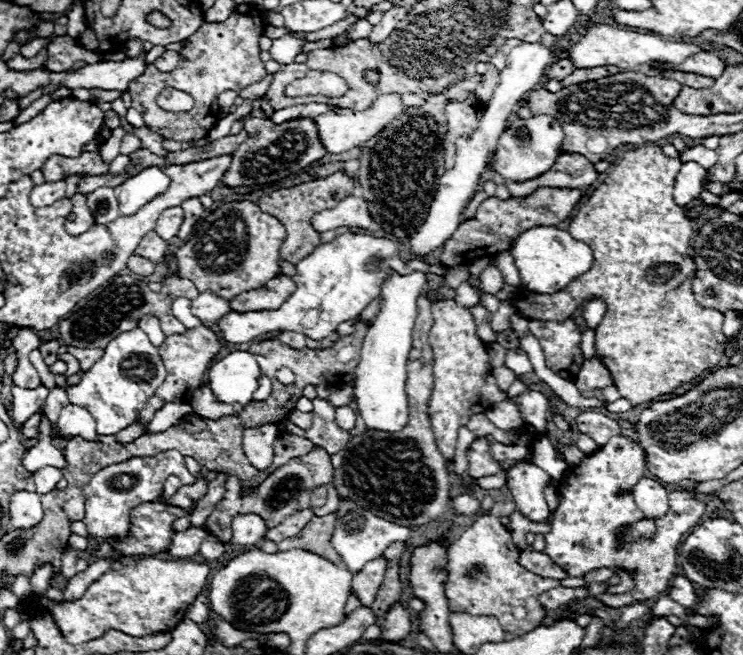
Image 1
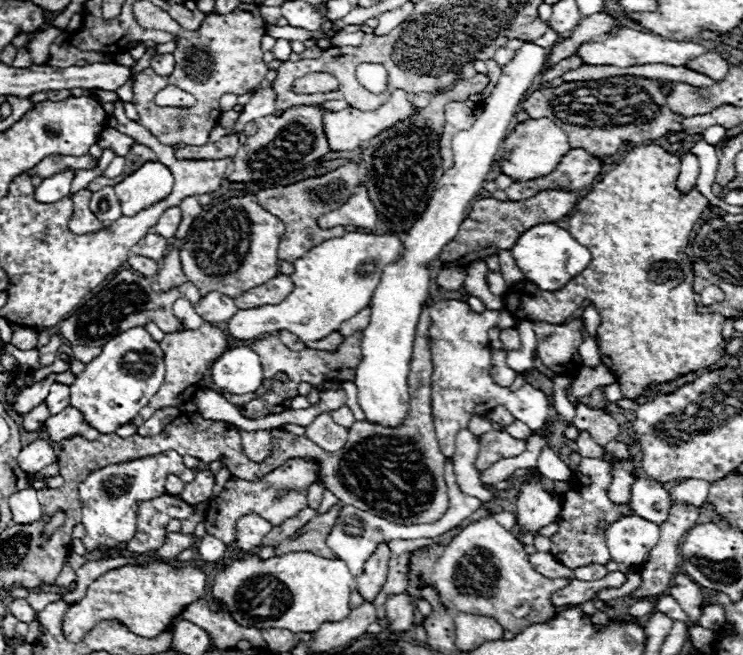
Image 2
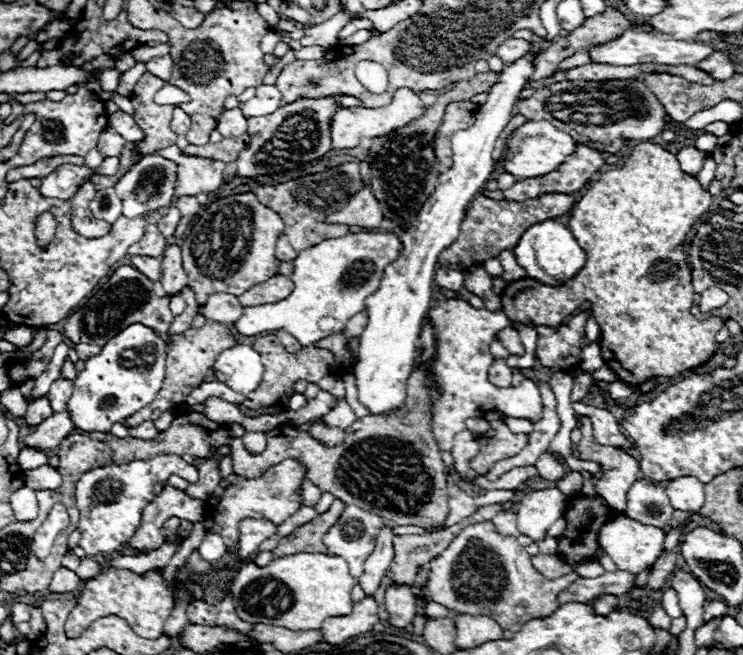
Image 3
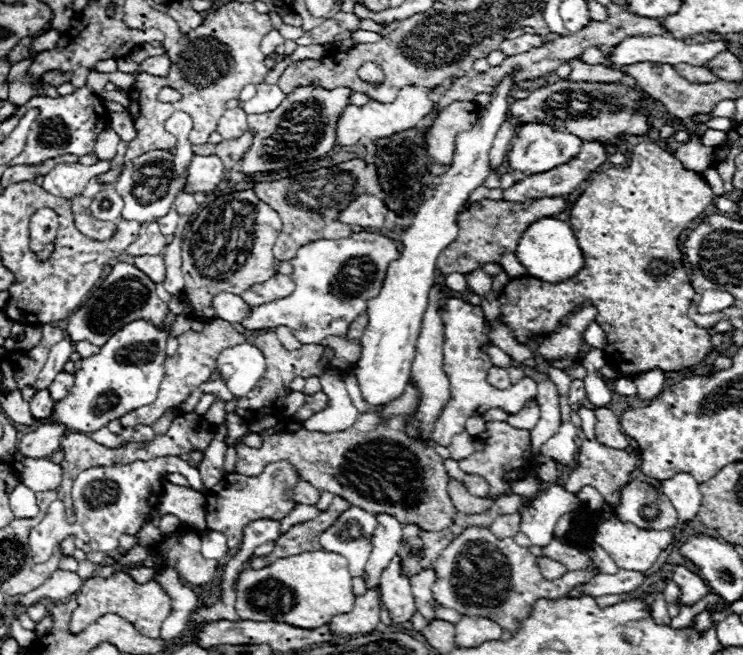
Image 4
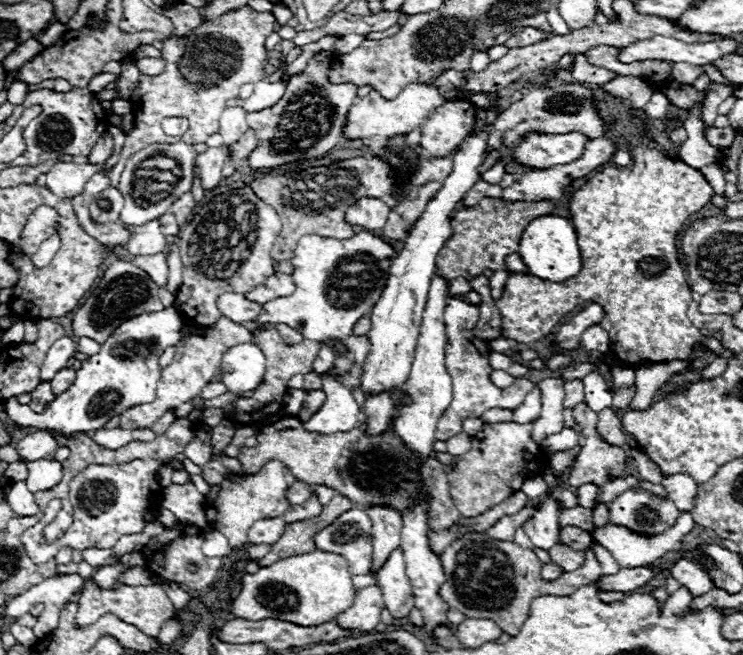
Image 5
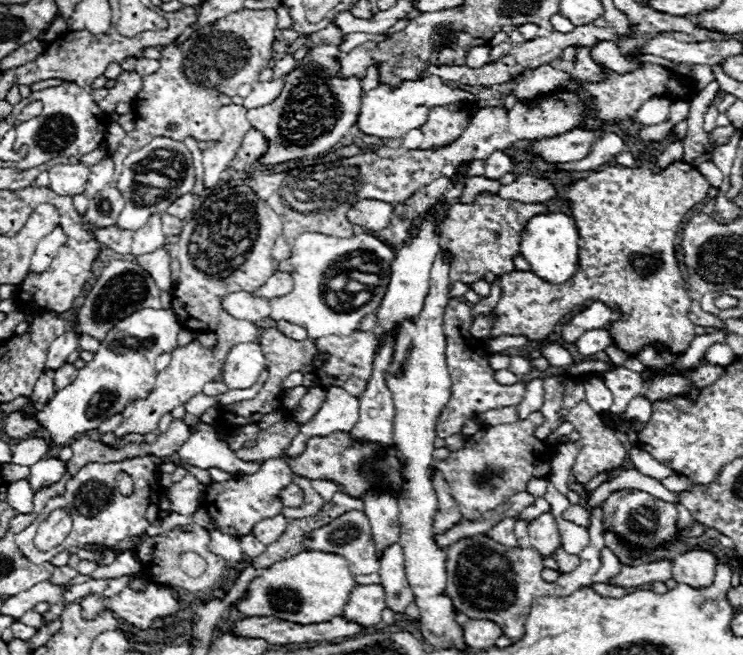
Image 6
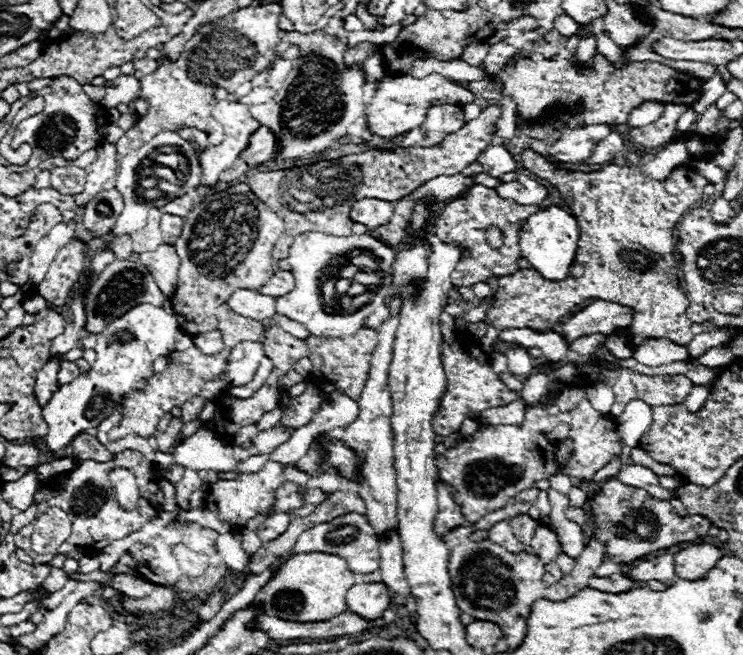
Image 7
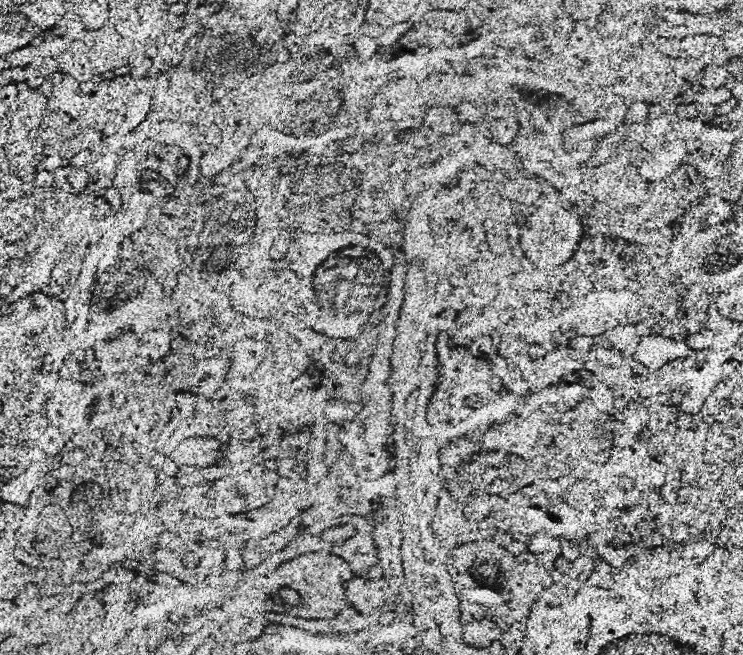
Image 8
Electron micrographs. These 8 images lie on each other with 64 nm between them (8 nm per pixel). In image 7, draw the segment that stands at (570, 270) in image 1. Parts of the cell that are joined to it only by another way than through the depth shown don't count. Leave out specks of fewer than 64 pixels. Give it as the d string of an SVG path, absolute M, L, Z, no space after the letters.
M550 206L528 216L520 232L520 250L522 256L530 262L530 266L538 270L546 280L564 280L576 256L578 236L580 236L580 226L576 218L558 206Z

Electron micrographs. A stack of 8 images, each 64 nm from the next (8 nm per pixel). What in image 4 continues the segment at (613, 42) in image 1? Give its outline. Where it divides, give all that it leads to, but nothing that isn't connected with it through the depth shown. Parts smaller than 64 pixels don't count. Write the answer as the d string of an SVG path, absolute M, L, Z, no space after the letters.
M628 36L620 44L610 48L610 62L616 66L628 66L636 62L654 62L654 64L692 64L702 66L712 60L716 54L724 52L726 42L704 42L704 44L686 44L684 40L676 40L670 36Z

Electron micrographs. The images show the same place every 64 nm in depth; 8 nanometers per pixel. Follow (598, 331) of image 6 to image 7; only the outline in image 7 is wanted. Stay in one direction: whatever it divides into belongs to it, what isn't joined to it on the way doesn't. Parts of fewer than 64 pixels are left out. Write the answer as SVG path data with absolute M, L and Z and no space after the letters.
M594 332L594 334L584 334L576 340L570 342L570 350L582 354L582 356L588 356L588 354L594 354L606 340L606 334L600 334L600 332Z

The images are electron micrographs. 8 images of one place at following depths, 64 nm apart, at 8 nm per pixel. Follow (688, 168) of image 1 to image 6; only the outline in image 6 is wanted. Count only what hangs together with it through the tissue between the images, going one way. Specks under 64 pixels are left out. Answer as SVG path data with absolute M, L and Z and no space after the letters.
M718 82L708 84L704 90L700 90L692 102L690 102L690 114L686 118L688 122L688 132L686 138L682 140L684 144L684 162L692 166L700 166L702 162L712 160L712 144L708 142L708 134L704 132L704 112L708 104L712 102L712 96L718 92Z

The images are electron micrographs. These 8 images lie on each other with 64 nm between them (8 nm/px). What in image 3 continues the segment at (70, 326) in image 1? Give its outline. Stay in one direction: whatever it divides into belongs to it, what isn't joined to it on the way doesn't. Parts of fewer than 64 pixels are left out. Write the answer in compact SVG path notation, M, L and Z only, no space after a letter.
M120 266L110 276L110 280L94 292L66 322L64 336L74 344L96 344L104 346L116 332L122 332L128 324L148 324L150 328L166 334L174 316L170 312L170 298L160 298L154 294L152 280L148 280L142 272L132 266Z

